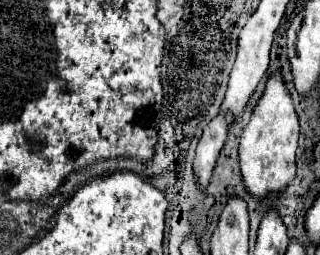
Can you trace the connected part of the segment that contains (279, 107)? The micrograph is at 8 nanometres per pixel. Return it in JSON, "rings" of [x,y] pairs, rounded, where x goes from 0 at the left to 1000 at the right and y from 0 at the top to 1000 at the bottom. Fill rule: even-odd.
{"rings":[[[863,275],[844,290],[819,384],[800,400],[781,478],[763,494],[750,533],[750,659],[763,690],[769,745],[794,776],[863,769],[881,737],[906,722],[925,682],[925,580],[931,580],[931,447],[913,408],[913,376],[888,337],[881,282]]]}

